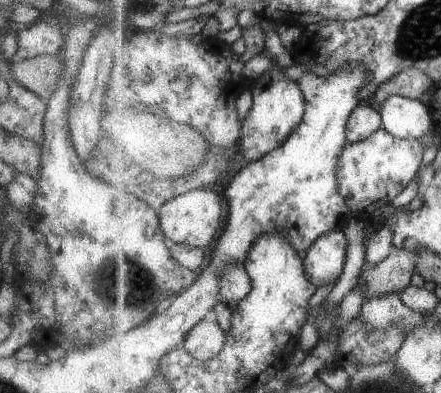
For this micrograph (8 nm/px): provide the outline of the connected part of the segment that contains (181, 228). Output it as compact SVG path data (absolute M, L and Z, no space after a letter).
M209 188L187 191L184 195L171 199L158 211L163 232L169 242L197 248L205 248L218 238L217 232L223 222L223 214L223 200Z

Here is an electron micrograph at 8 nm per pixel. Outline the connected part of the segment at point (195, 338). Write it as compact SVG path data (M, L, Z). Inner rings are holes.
M212 317L203 319L189 334L183 346L200 361L217 356L226 345L226 332Z

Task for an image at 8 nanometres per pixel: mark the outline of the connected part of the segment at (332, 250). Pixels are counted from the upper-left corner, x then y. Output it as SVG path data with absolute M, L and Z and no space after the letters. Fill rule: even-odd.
M333 231L321 236L306 252L304 269L317 282L318 287L325 284L336 284L343 274L348 254L348 238L341 231Z

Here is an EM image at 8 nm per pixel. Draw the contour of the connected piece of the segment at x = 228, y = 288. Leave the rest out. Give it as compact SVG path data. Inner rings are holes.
M245 265L227 267L221 277L221 294L228 306L244 301L253 290L252 278Z

